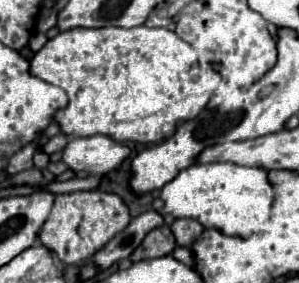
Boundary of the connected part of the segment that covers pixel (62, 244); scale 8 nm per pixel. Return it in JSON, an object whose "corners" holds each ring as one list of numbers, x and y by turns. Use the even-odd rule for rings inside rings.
{"corners":[[77,191,69,195,57,195,53,211,39,235,41,243,59,253,59,259,67,265,93,257,111,237,125,229,131,221,129,209,123,199,107,191]]}

